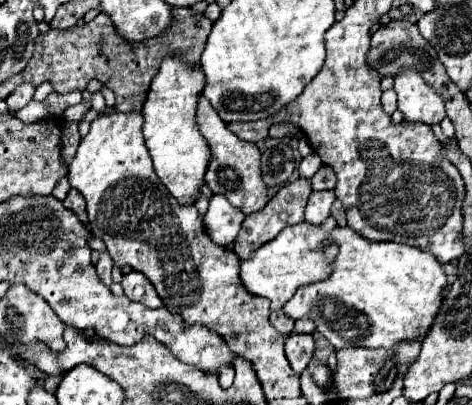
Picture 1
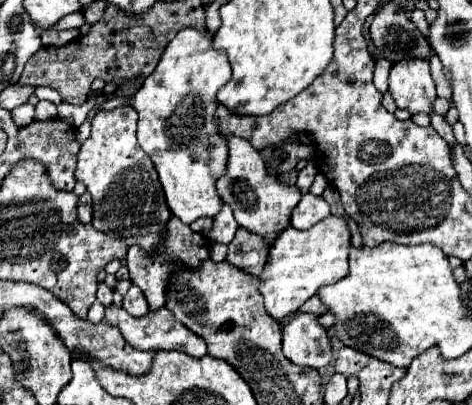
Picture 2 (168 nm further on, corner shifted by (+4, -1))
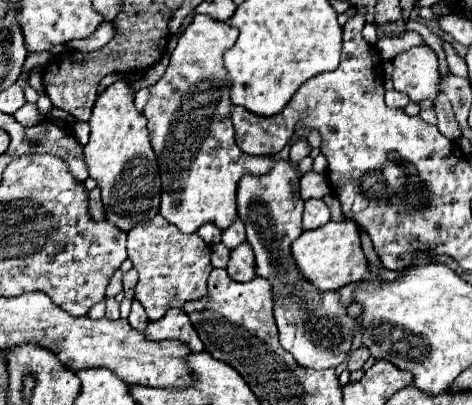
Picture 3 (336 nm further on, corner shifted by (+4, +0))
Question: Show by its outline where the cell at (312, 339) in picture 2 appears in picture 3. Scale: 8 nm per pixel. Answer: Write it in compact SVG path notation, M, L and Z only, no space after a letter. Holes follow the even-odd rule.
M280 160L270 174L264 176L244 176L238 186L238 214L240 220L246 224L248 242L256 256L256 276L262 276L270 282L272 294L278 296L274 302L274 318L280 330L280 344L284 350L288 350L294 360L304 368L336 368L340 362L346 360L350 348L352 348L352 332L358 328L358 318L348 316L346 306L342 306L338 292L318 292L314 286L308 284L308 280L302 278L294 258L292 258L292 242L304 232L302 228L302 208L304 200L300 198L300 174L298 170Z

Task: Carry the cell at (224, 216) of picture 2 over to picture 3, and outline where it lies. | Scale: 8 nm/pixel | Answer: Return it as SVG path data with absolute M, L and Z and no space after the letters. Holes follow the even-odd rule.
M236 220L228 230L222 232L222 244L228 250L234 250L244 240L246 240L246 230L244 230L244 222L242 220Z

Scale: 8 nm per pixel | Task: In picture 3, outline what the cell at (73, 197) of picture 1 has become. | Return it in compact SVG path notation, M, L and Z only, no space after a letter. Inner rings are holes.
M100 188L90 190L90 214L94 220L104 220L104 204L100 198Z

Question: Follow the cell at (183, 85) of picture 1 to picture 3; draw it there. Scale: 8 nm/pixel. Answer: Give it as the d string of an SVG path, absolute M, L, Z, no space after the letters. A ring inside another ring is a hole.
M196 14L188 30L178 38L178 44L170 56L170 64L166 74L150 86L150 100L144 108L144 116L148 118L148 132L152 140L152 148L156 152L162 176L162 202L160 214L178 226L184 234L194 234L202 224L216 224L220 230L226 230L236 218L236 186L244 174L262 176L276 164L272 156L248 156L236 146L234 126L230 118L232 102L230 88L232 80L224 68L222 56L226 50L234 46L238 38L238 30L228 22L220 22L212 16Z

